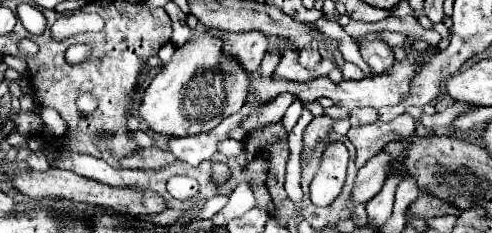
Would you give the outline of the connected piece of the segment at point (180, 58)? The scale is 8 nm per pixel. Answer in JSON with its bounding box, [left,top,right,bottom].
[138,29,252,137]

